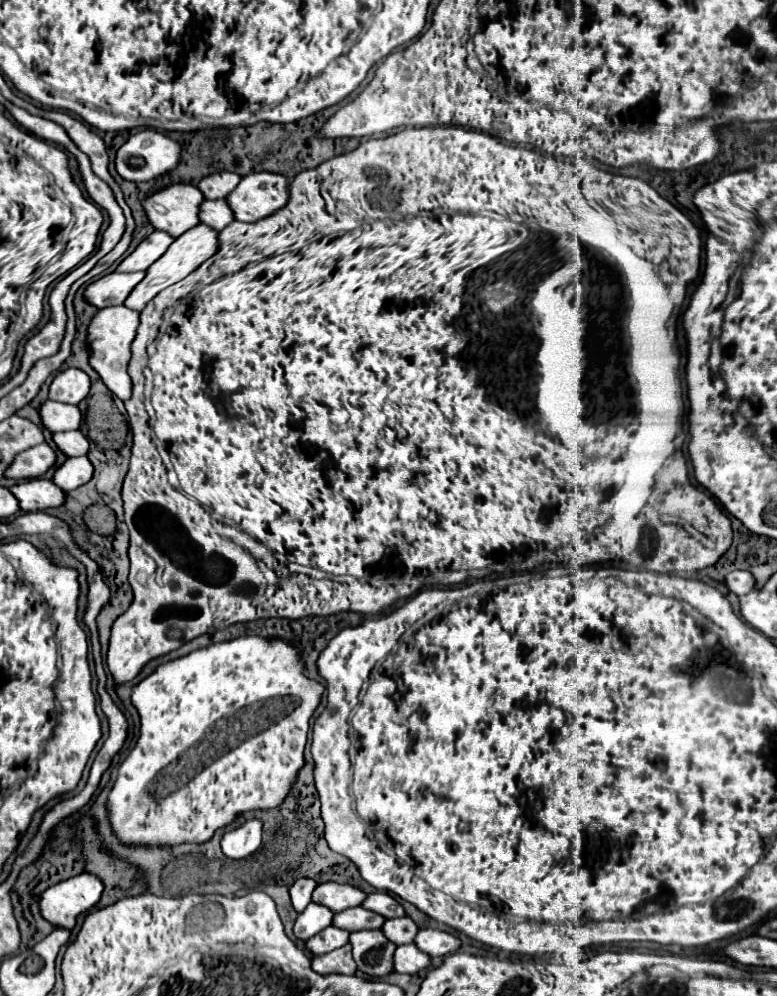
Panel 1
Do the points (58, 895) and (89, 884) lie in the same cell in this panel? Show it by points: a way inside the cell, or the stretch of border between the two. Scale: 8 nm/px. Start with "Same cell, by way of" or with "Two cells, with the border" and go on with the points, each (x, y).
Same cell, by way of (72, 891)

